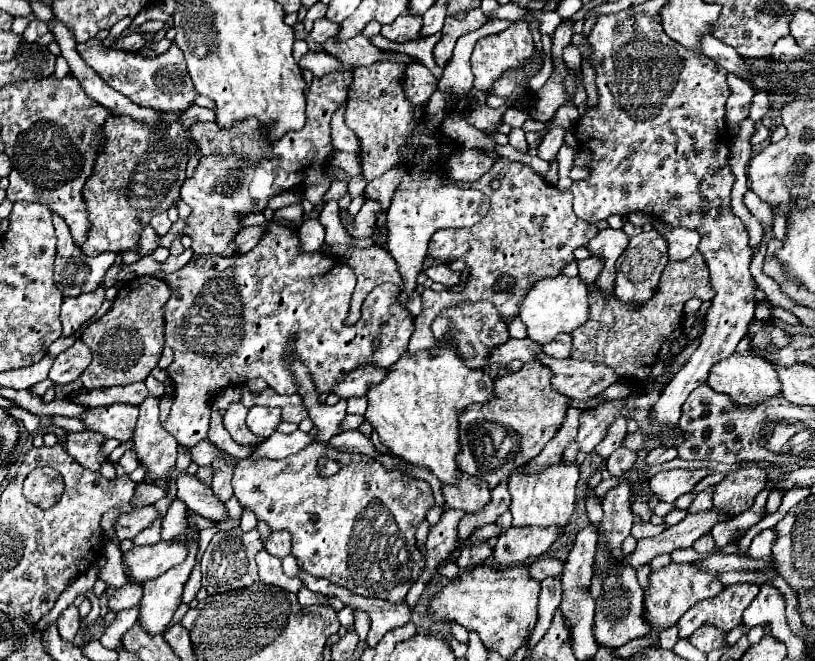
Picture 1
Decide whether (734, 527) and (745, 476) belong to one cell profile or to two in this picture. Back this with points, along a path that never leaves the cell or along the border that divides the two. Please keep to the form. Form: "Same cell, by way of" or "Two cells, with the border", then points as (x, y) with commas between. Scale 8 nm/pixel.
Two cells, with the border (728, 518), (733, 518), (747, 512), (751, 505), (753, 505), (755, 497), (763, 489), (767, 491)

